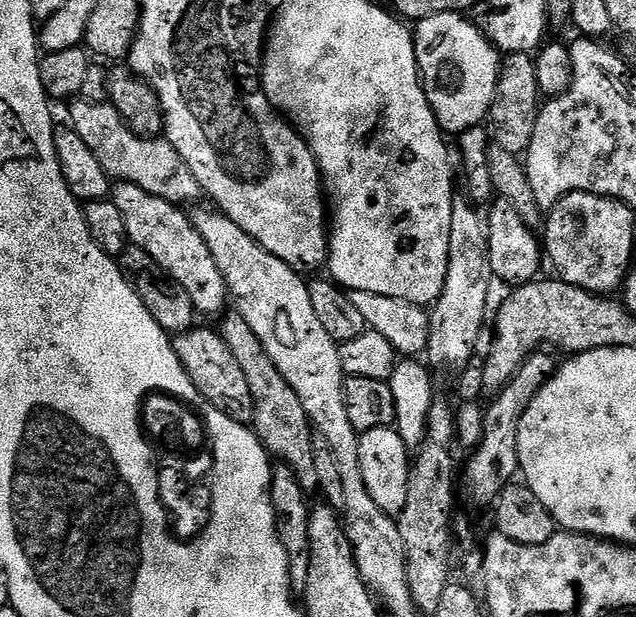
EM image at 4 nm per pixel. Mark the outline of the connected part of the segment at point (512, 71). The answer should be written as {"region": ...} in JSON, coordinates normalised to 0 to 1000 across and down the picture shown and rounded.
{"region":[[[829,84],[794,89],[786,107],[781,149],[777,152],[770,183],[770,207],[777,216],[778,235],[810,253],[829,248],[833,224],[840,224],[840,204],[846,198],[851,173],[852,157],[841,96]]]}

